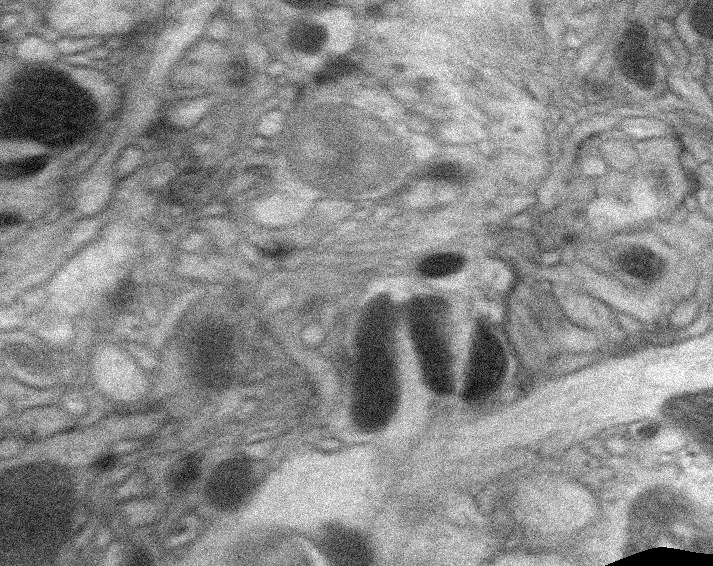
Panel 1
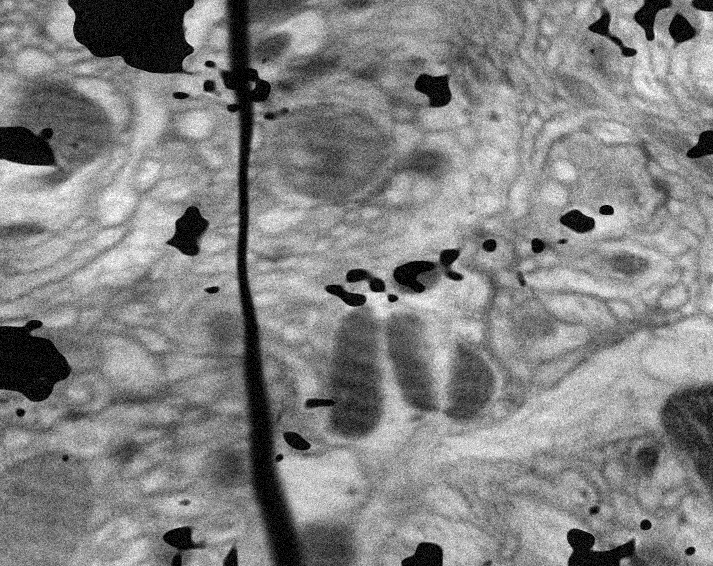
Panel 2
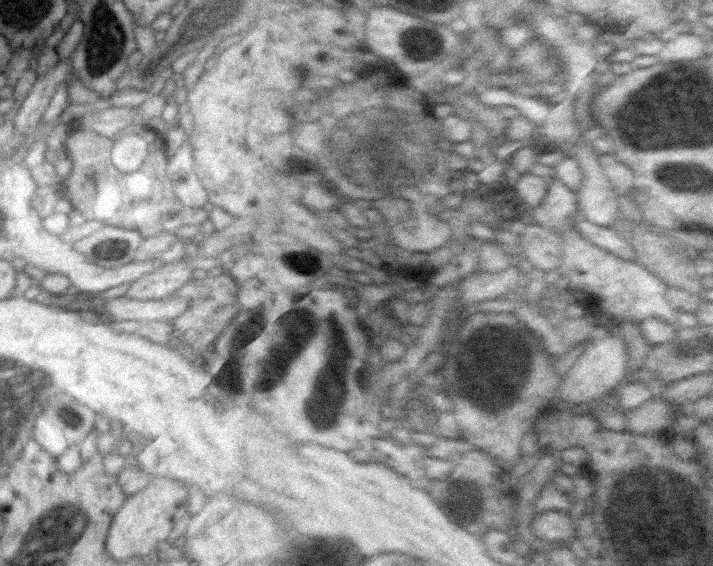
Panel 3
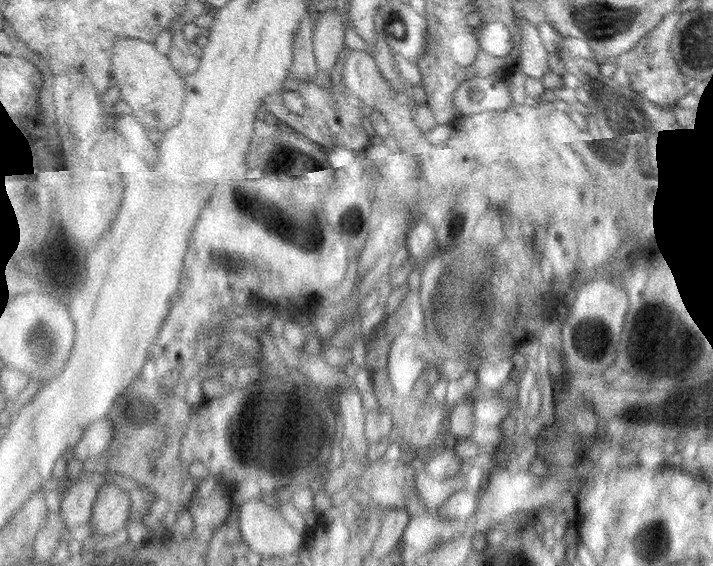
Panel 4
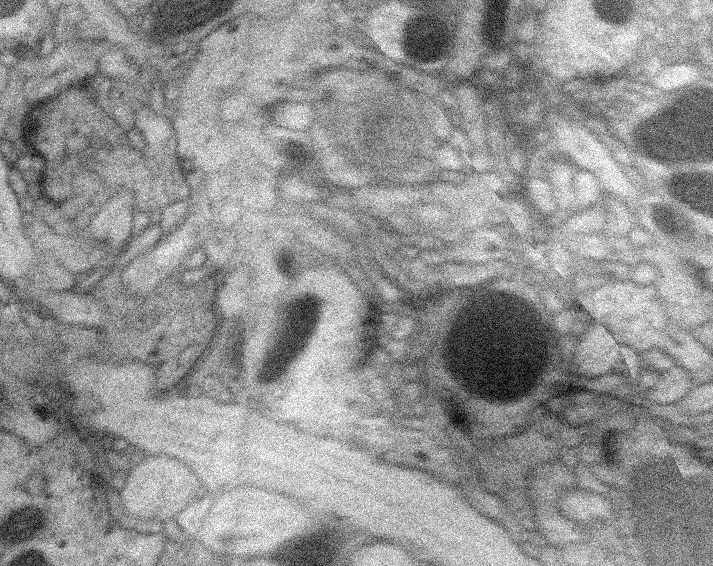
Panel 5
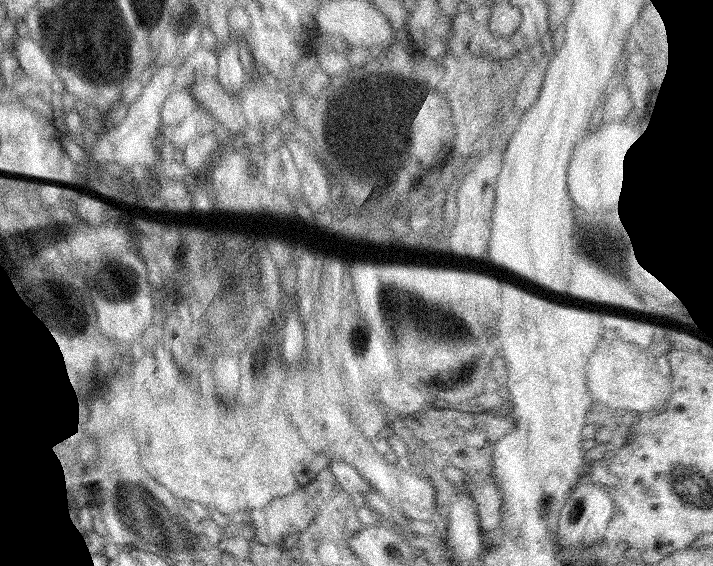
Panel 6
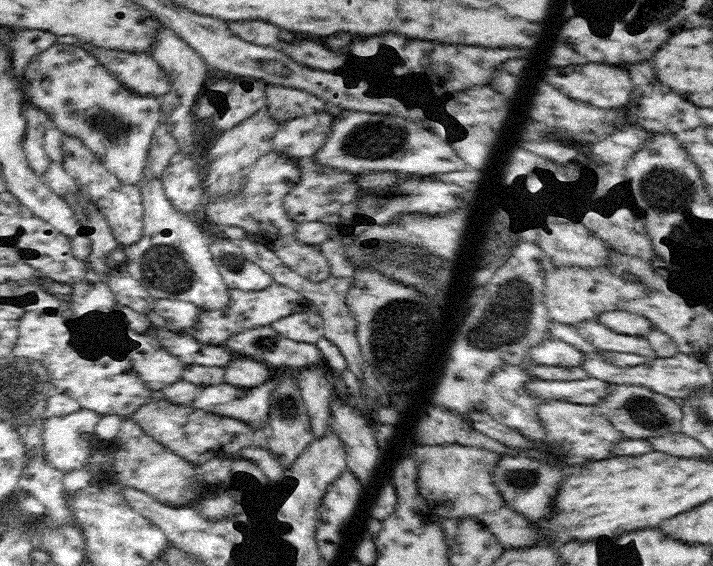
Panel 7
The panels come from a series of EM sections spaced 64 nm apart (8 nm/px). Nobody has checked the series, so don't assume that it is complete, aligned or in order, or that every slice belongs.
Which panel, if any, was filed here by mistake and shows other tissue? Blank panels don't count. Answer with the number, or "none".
7

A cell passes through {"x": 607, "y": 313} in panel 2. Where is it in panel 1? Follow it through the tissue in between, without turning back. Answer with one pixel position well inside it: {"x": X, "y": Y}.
{"x": 580, "y": 308}

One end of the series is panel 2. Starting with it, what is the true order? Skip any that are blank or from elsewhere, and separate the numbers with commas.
2, 1, 3, 4, 6, 5

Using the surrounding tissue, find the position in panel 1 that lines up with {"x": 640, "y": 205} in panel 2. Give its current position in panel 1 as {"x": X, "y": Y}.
{"x": 669, "y": 194}

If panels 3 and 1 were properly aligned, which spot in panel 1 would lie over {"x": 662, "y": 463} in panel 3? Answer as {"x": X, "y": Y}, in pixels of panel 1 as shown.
{"x": 27, "y": 460}

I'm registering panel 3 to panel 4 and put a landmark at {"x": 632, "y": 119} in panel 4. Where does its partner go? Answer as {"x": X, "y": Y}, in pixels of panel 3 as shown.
{"x": 205, "y": 13}

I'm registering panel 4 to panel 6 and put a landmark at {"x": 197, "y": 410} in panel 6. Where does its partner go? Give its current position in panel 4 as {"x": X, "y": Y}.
{"x": 527, "y": 210}

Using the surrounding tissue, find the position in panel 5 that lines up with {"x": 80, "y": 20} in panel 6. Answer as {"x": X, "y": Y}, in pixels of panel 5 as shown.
{"x": 701, "y": 126}

